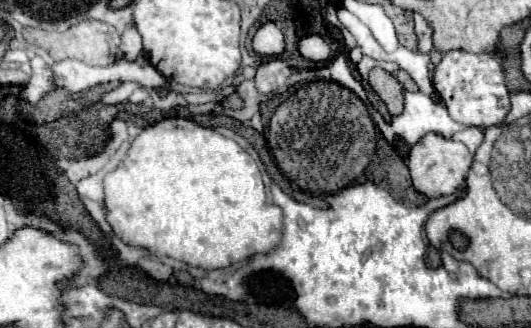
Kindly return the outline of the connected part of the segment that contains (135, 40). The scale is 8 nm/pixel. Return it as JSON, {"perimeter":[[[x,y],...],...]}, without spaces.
{"perimeter":[[[129,26],[129,28],[125,30],[125,34],[121,36],[121,44],[119,44],[119,48],[121,48],[125,60],[137,60],[139,54],[143,52],[141,36],[139,36],[139,32],[137,32],[133,26]]]}

